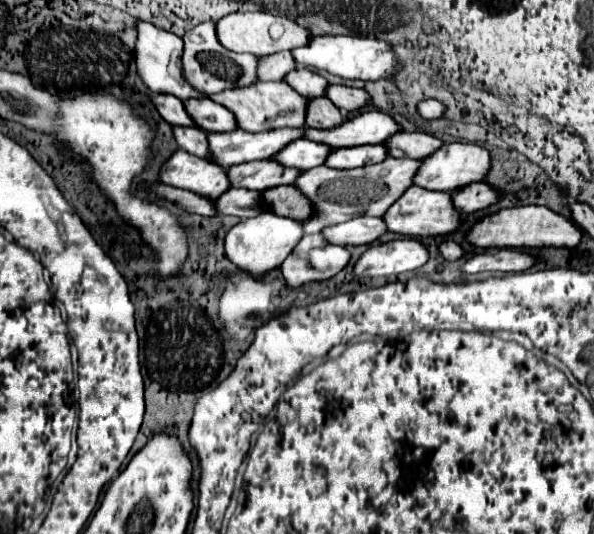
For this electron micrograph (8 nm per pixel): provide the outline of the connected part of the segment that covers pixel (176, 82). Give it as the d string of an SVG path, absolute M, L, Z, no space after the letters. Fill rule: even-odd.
M135 21L135 31L137 31L135 63L137 63L137 71L139 71L139 77L143 79L143 83L153 93L171 93L171 95L179 97L181 101L191 99L191 97L199 97L199 93L183 79L183 73L181 73L181 53L183 53L181 37L167 33L147 21ZM173 57L175 57L175 69L171 69Z

